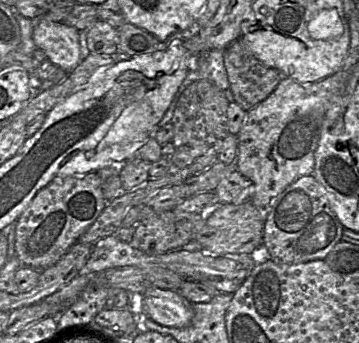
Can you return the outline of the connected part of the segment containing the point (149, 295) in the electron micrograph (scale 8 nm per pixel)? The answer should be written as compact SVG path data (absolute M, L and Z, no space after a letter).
M146 290L143 294L143 309L148 318L167 327L187 327L194 315L192 304L177 290Z

